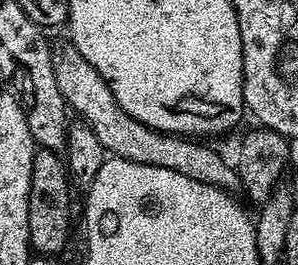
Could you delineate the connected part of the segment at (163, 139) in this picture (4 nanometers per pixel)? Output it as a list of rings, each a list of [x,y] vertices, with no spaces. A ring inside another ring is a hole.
[[[70,40],[52,45],[51,59],[53,60],[53,76],[57,76],[57,88],[61,88],[61,96],[72,111],[80,114],[84,125],[87,125],[101,140],[104,150],[108,155],[125,160],[133,160],[137,164],[153,164],[155,168],[173,168],[175,172],[181,172],[193,180],[201,180],[201,184],[216,186],[218,190],[235,192],[240,189],[239,171],[234,165],[231,166],[211,146],[206,146],[206,141],[196,140],[191,136],[182,134],[166,134],[163,130],[154,130],[141,120],[129,116],[121,104],[117,104],[117,96],[109,88],[109,84],[77,52],[75,45]]]

